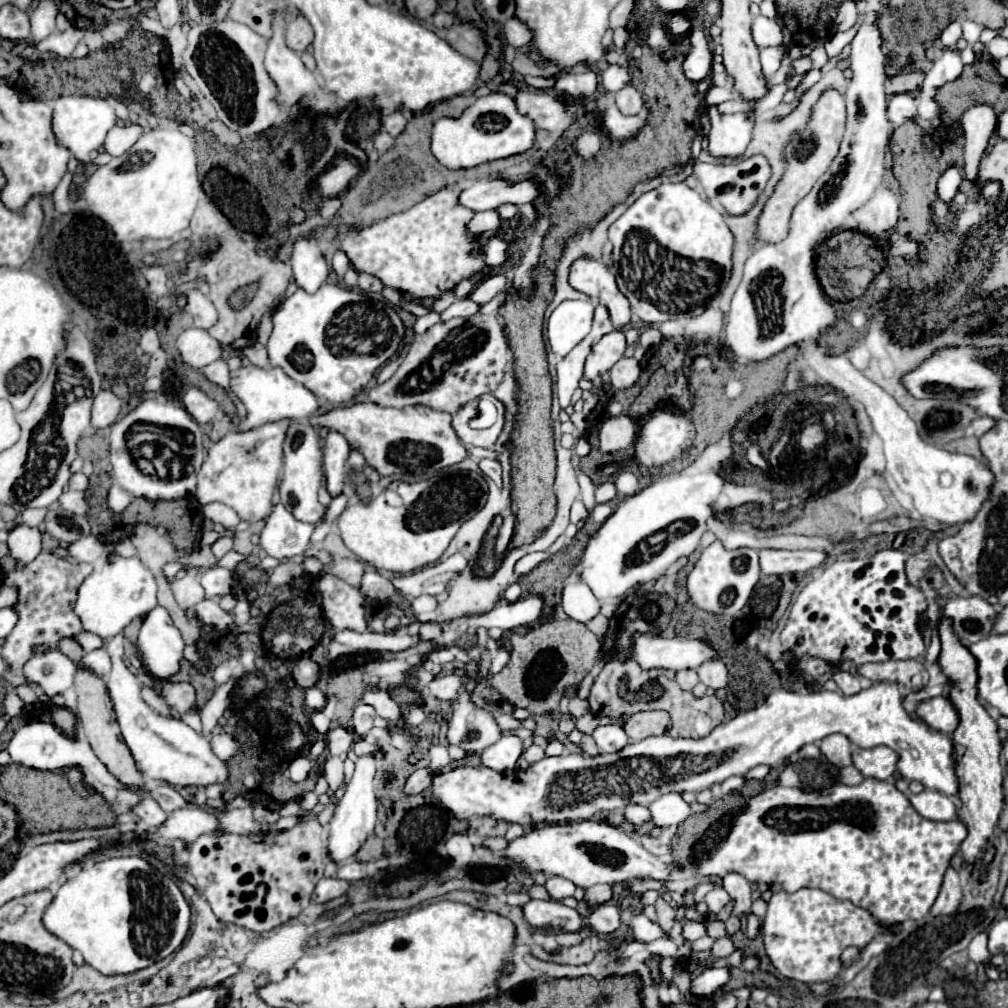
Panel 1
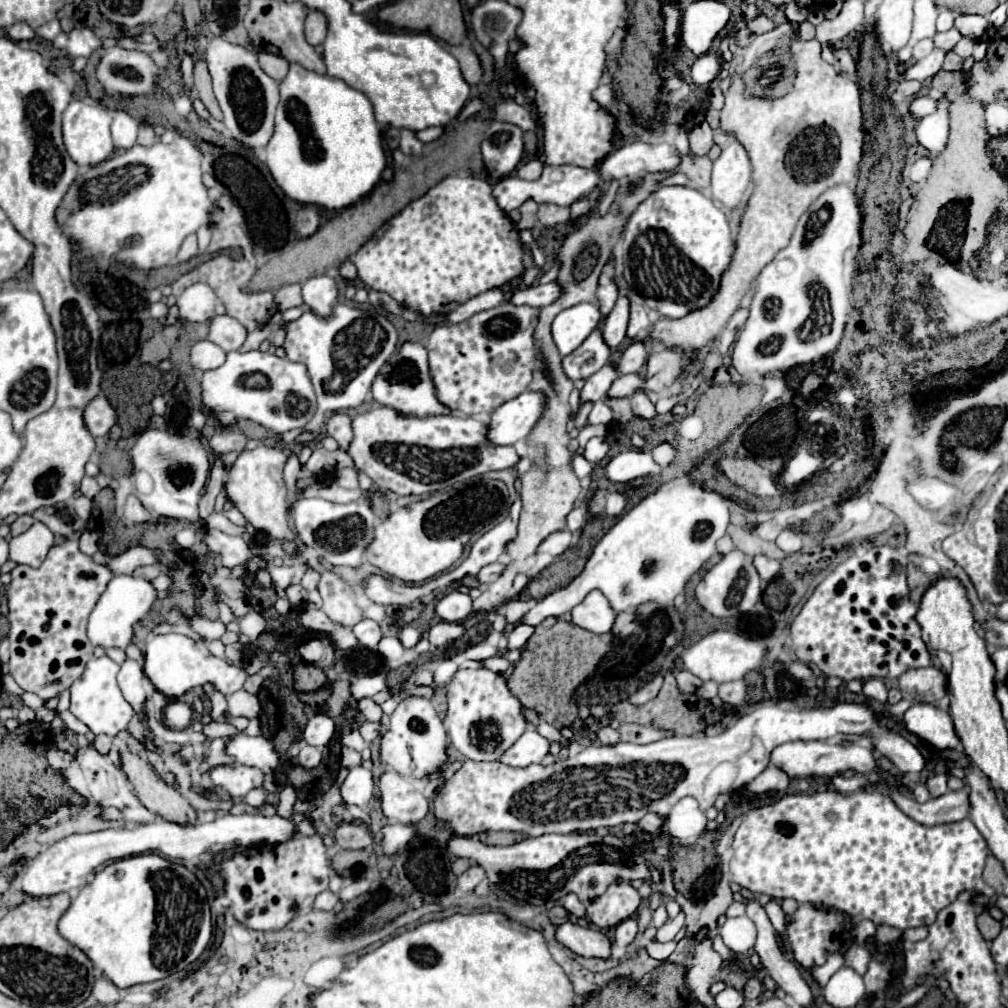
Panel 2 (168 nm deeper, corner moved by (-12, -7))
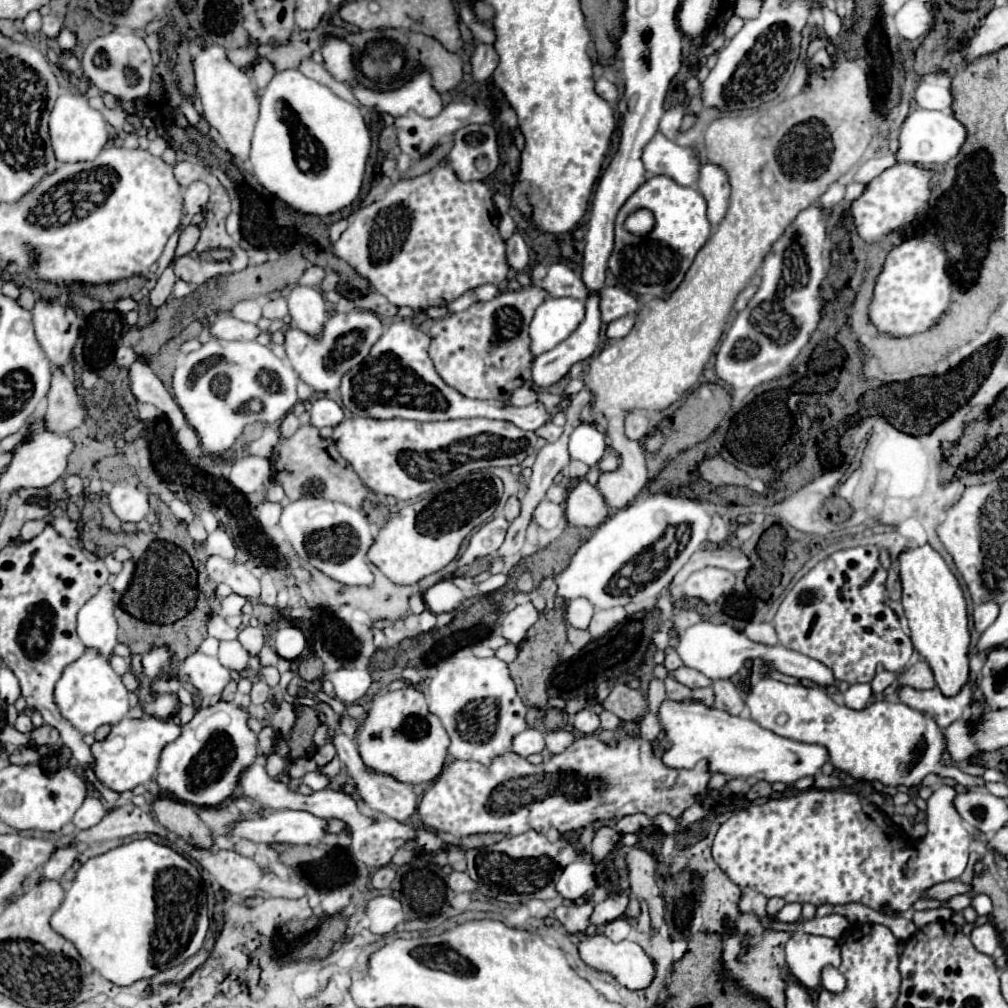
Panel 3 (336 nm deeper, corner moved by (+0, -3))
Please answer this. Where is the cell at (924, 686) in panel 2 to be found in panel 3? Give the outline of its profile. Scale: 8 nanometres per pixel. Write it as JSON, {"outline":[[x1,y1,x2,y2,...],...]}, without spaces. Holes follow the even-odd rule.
{"outline":[[919,661,919,663,907,667,901,673,897,683,899,685,909,685,913,689,933,689,935,687,935,675,925,661]]}

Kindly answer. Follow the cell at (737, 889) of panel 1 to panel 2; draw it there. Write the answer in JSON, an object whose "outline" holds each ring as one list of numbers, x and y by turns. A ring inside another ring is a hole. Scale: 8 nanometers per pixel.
{"outline":[[757,899,747,901,747,917,757,927,757,941,755,951,761,957,761,963,765,965,767,973,775,979,775,983,793,997,801,1007,813,1005,813,993,809,985,801,979,799,967,795,963,789,963,777,943,777,933,771,927,771,921,763,909,763,905]]}

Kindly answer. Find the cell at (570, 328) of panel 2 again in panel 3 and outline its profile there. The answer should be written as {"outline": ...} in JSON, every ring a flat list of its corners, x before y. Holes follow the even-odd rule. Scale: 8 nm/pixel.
{"outline":[[549,297,543,301,529,327,531,353,537,357,565,341,583,321,585,303,573,297]]}

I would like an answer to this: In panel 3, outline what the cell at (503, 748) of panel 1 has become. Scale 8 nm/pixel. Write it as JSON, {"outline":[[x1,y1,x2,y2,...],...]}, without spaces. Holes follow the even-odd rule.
{"outline":[[525,729,523,733,519,733,511,747,511,751,519,753,521,757,527,757,531,753,541,753,543,749,545,749,545,739,543,733,537,729]]}

